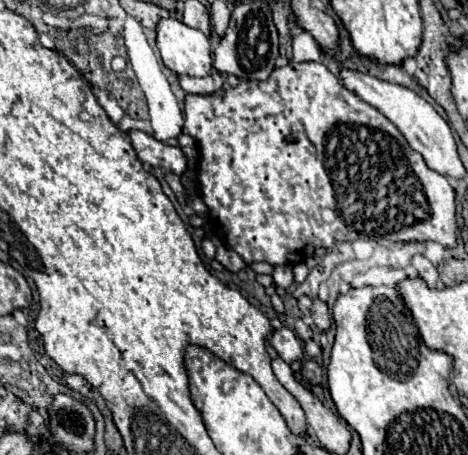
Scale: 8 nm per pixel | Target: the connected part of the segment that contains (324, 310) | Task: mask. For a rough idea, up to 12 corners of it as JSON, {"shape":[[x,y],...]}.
{"shape":[[320,298],[312,302],[312,320],[320,330],[332,324],[330,310]]}

